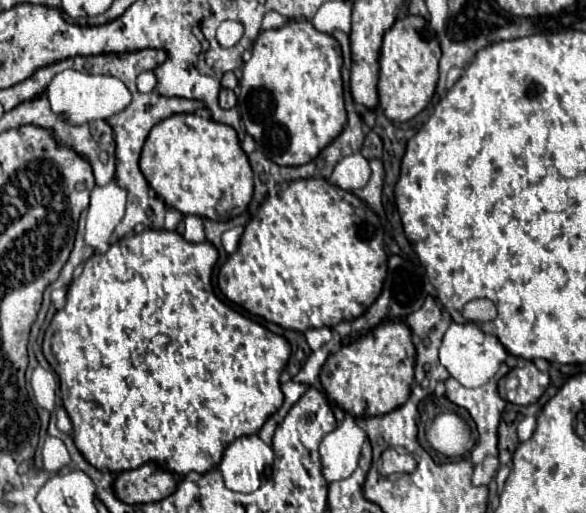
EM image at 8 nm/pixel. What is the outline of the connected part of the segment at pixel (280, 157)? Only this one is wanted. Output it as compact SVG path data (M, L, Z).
M289 20L279 30L263 30L253 44L251 60L243 66L241 92L237 110L243 118L247 132L255 138L261 152L279 166L301 166L317 158L317 154L341 134L347 112L343 106L343 80L341 80L343 56L339 42L325 32L313 28L309 20Z

